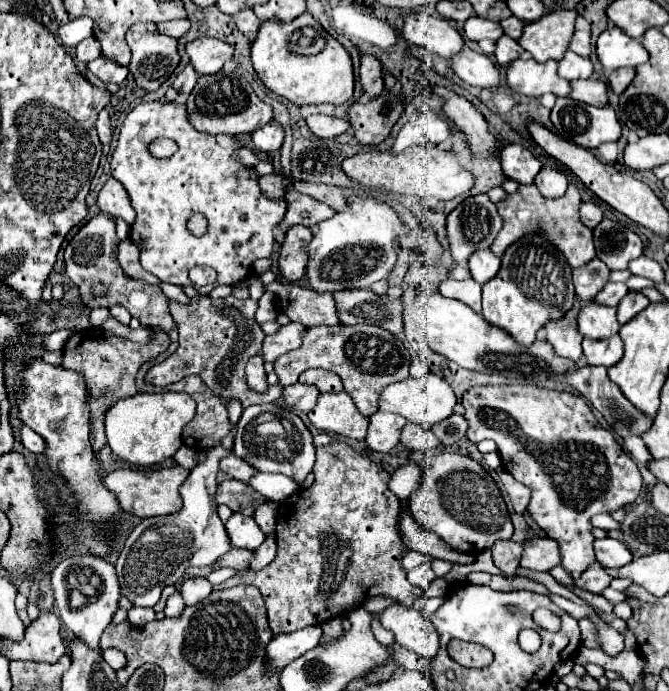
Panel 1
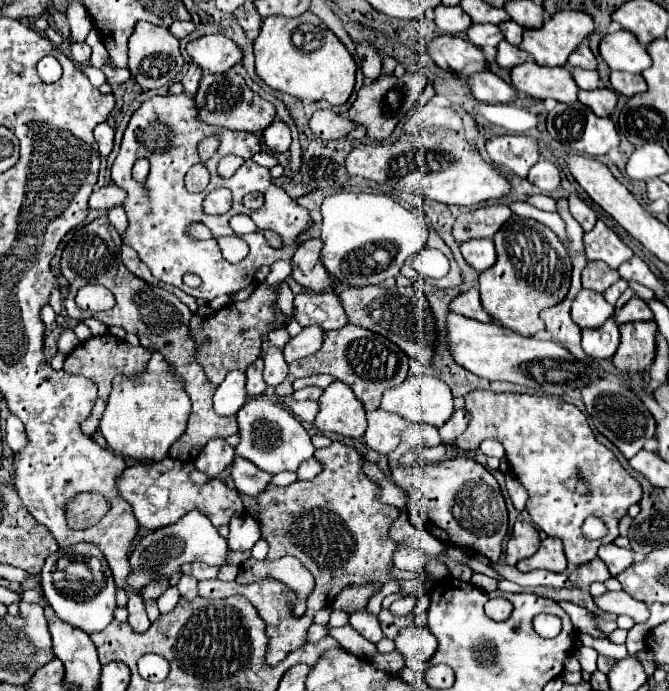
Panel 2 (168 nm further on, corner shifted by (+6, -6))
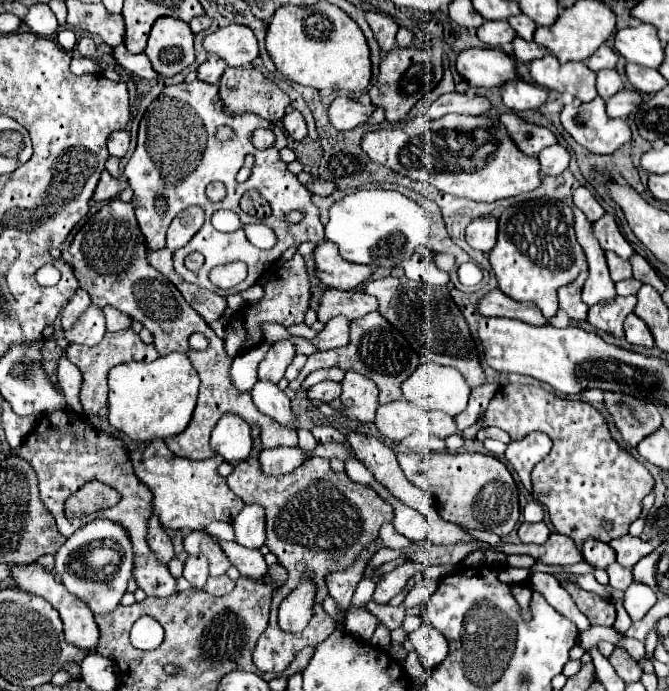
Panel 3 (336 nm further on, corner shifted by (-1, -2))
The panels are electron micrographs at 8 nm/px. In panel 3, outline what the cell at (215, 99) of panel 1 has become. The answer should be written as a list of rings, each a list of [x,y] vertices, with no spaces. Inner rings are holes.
[[[226,67],[224,75],[218,83],[218,95],[220,95],[220,101],[224,103],[226,111],[232,111],[238,115],[240,113],[256,113],[262,119],[274,121],[274,123],[278,123],[286,115],[286,109],[290,105],[288,95],[282,89],[278,89],[272,81],[268,81],[254,67]]]

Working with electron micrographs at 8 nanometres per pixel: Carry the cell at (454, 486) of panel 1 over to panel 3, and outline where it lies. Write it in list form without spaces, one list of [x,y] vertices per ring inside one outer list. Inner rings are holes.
[[[400,453],[398,463],[410,483],[434,489],[436,511],[444,521],[464,529],[490,531],[506,537],[518,523],[518,489],[502,461],[482,453]]]

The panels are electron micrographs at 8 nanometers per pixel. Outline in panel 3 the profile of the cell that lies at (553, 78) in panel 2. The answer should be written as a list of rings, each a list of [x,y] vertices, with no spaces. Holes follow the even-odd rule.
[[[544,55],[528,63],[530,75],[536,85],[552,89],[558,93],[570,93],[580,101],[592,101],[598,93],[594,87],[594,71],[590,71],[582,61],[560,65],[554,55]]]

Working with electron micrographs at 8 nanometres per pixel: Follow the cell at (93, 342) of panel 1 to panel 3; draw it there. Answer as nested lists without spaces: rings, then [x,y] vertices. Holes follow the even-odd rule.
[[[124,329],[124,331],[116,331],[116,333],[106,333],[102,337],[102,341],[94,347],[84,347],[84,345],[68,345],[68,359],[82,371],[84,383],[82,383],[82,391],[80,391],[80,403],[84,409],[84,415],[98,415],[100,409],[106,405],[108,399],[108,371],[120,363],[126,361],[154,361],[158,359],[158,351],[154,345],[144,345],[138,337],[138,333],[134,333],[132,329]]]

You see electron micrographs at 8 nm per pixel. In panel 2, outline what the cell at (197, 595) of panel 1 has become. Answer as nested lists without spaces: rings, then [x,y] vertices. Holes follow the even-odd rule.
[[[181,575],[177,581],[177,589],[185,599],[195,599],[197,597],[197,579],[191,575]]]

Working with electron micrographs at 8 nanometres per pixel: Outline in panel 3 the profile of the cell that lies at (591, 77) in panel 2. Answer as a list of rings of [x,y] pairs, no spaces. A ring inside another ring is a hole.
[[[602,69],[596,73],[596,91],[602,99],[612,97],[622,89],[622,79],[616,69]]]

